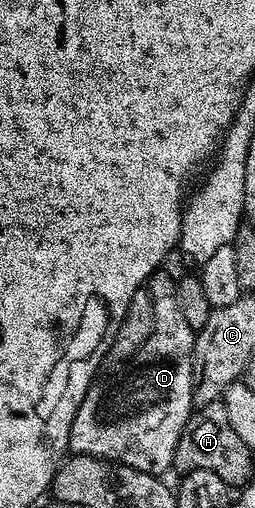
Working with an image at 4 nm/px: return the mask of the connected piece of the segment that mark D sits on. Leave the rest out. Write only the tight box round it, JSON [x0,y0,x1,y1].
[71,270,196,477]

